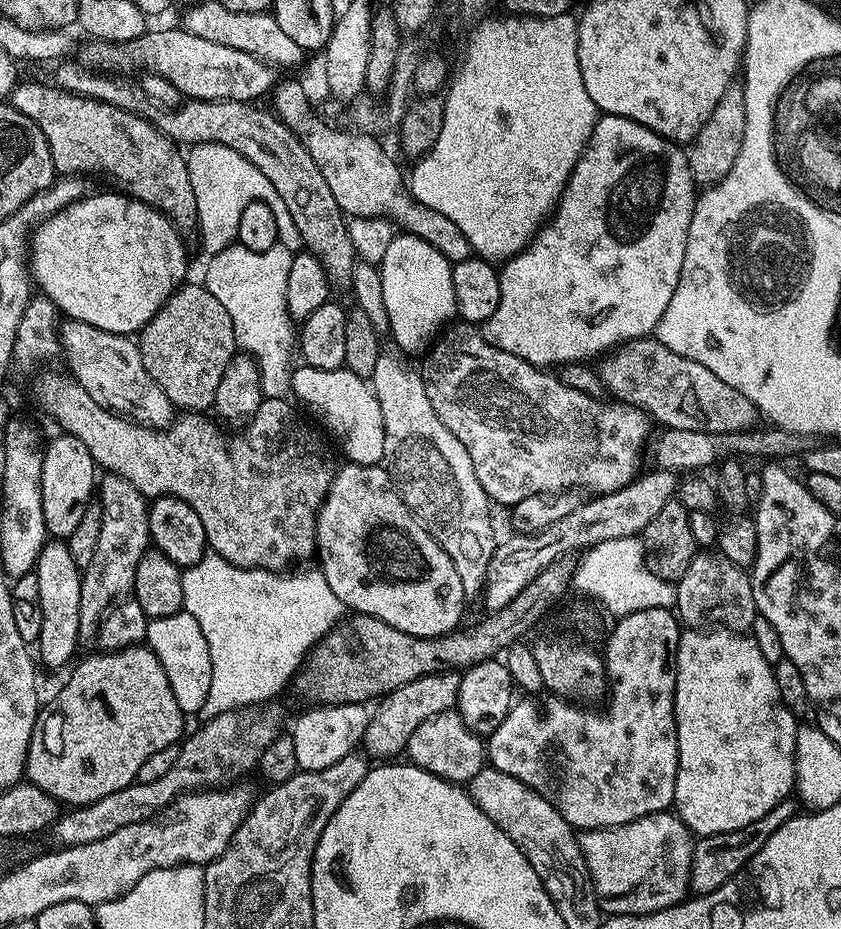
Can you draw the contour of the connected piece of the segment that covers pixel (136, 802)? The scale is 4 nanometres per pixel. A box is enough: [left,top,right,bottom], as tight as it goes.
[51,706,280,846]

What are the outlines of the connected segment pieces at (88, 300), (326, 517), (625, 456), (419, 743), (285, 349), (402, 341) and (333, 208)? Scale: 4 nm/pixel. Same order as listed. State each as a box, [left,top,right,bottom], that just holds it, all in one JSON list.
[[30,190,188,337],[316,462,466,636],[418,322,650,506],[406,710,486,786],[202,242,294,398],[378,234,457,353],[158,99,357,285]]

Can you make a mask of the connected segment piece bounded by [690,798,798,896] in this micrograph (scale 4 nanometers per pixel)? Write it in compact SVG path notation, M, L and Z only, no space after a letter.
M792 798L778 802L778 806L770 810L770 814L758 818L758 822L750 822L750 826L742 826L742 830L699 837L692 850L691 891L705 896L718 890L718 886L730 882L730 878L737 876L746 867L748 860L754 858L754 854L758 854L762 846L766 846L770 834L774 834L774 830L781 828L790 817L797 815L798 808L795 803L797 804L797 801Z

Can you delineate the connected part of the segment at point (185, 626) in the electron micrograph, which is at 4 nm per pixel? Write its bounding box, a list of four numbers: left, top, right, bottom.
[144,610,213,716]

